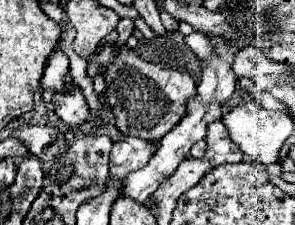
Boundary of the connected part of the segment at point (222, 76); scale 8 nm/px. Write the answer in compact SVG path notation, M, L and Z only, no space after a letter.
M219 37L211 41L213 49L215 49L215 57L209 57L209 59L203 59L203 77L197 85L197 95L193 99L187 101L187 111L183 115L183 119L161 139L161 147L157 149L157 153L151 157L151 161L139 169L139 171L133 171L127 175L125 179L125 185L123 185L123 193L127 197L133 197L137 201L145 201L149 195L155 193L155 189L159 189L159 185L163 181L167 181L167 177L171 177L171 173L175 173L175 169L179 167L179 163L183 159L187 159L189 155L189 149L199 141L199 139L205 139L205 133L207 133L207 125L211 121L217 121L223 117L223 109L221 105L231 99L233 91L235 91L235 85L237 85L237 77L235 73L231 71L231 61L235 57L235 47L231 45L225 45Z

